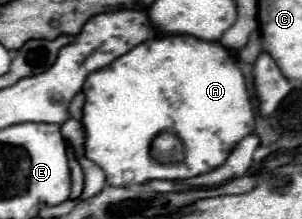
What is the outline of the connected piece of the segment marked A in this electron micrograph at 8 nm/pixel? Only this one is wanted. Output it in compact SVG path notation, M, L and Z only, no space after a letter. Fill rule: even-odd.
M160 36L150 38L122 58L114 60L106 70L98 70L86 78L86 104L82 124L86 128L86 158L102 166L108 184L124 186L124 172L132 172L132 182L144 180L184 180L214 170L226 160L226 150L254 130L252 104L246 92L244 76L236 58L218 42L198 40L194 36ZM170 132L184 144L184 160L162 164L152 158L150 148L156 134Z

